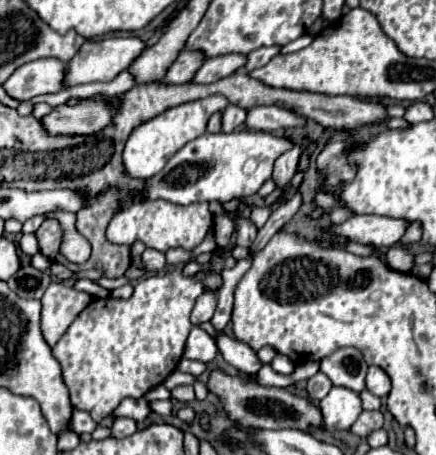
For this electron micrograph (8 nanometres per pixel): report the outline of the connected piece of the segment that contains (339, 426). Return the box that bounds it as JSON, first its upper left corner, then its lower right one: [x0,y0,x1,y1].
[319,387,363,431]

